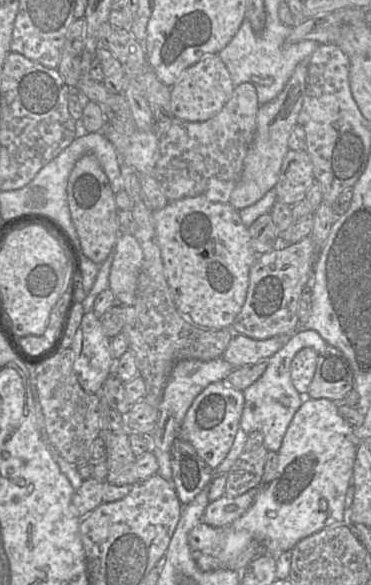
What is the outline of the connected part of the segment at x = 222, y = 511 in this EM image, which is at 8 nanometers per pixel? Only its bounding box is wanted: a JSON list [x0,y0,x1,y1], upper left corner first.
[202,487,257,528]

